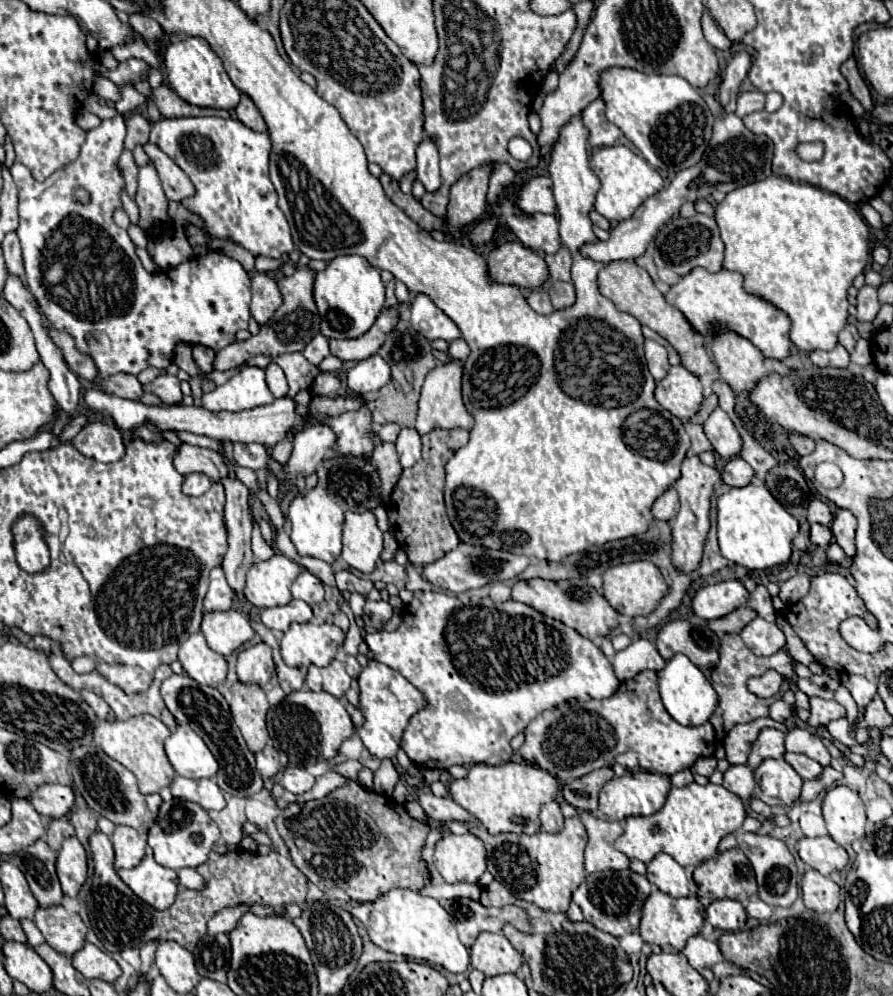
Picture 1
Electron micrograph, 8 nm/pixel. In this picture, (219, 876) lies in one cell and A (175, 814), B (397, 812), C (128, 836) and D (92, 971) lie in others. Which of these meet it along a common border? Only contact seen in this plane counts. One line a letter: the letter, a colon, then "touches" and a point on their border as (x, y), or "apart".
A: touches (205, 860)
B: touches (299, 869)
C: touches (113, 851)
D: touches (107, 952)

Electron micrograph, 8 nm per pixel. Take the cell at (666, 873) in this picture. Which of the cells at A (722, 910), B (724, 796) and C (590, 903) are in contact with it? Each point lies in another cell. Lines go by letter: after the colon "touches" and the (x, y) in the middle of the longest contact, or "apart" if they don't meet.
A: apart
B: touches (669, 855)
C: touches (649, 881)

